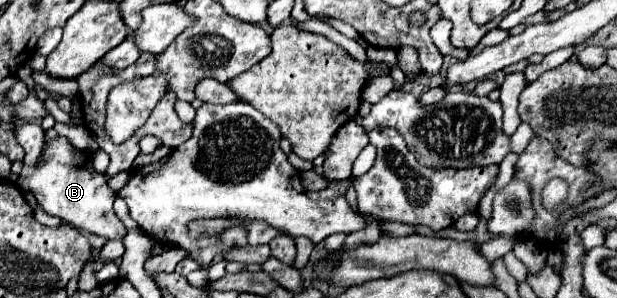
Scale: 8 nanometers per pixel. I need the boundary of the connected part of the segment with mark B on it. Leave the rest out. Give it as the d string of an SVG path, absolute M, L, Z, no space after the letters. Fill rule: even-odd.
M65 137L49 141L49 155L45 155L45 163L41 163L41 167L23 166L19 173L19 187L23 191L31 191L45 213L59 217L75 229L93 233L107 241L121 241L127 235L125 225L113 211L115 191L109 189L105 175L93 169L91 153L75 153Z

